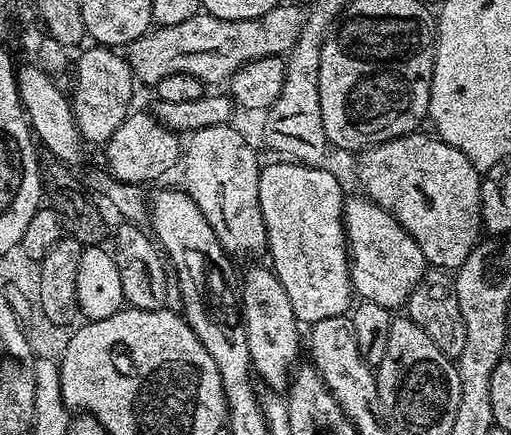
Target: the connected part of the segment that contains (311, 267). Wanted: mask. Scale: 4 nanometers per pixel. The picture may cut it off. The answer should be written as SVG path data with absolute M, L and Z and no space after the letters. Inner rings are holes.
M276 159L273 165L265 164L260 170L260 178L258 179L258 199L262 207L262 219L264 226L268 232L268 244L266 246L267 256L272 256L270 268L275 273L276 278L282 283L282 287L286 287L286 296L290 299L290 307L294 307L294 315L297 321L301 323L311 323L321 321L322 319L330 319L331 317L342 317L349 312L350 306L354 301L354 290L352 288L352 276L348 270L350 258L348 255L348 242L346 240L346 230L344 227L344 203L346 200L346 192L340 186L340 181L325 167L317 167L314 165L299 164L292 159Z

